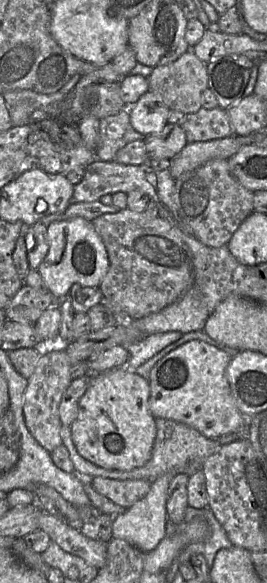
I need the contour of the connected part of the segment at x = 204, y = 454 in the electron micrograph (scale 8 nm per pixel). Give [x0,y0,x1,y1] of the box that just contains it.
[61,418,221,482]

